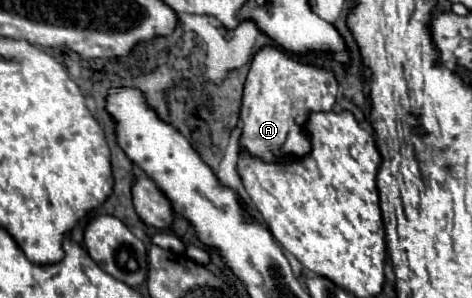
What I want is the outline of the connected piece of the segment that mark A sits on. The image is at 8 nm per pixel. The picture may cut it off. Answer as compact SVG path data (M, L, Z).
M263 46L251 60L241 100L241 138L239 144L253 156L273 162L281 156L303 156L309 142L303 124L309 112L329 112L335 104L339 82L335 74L317 64L299 62L279 46Z

